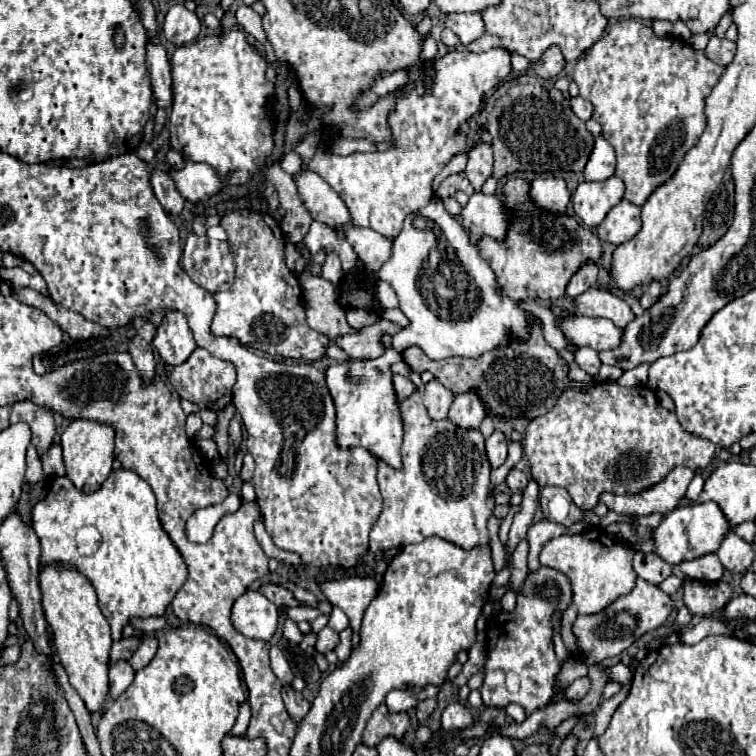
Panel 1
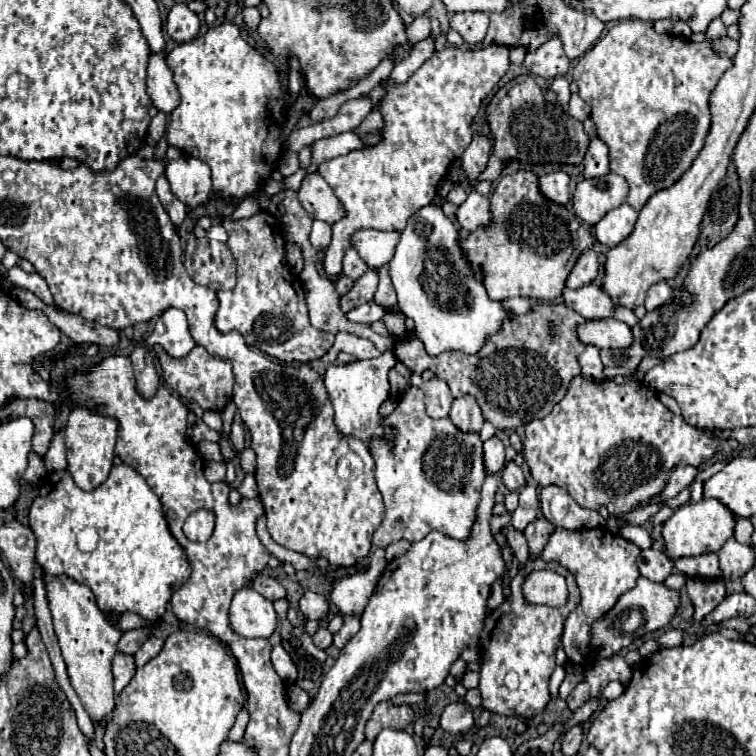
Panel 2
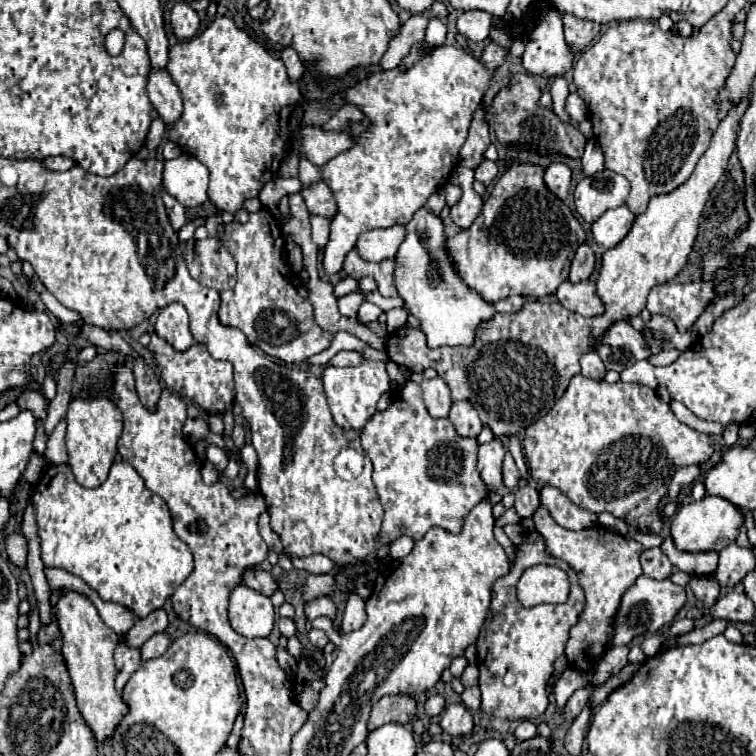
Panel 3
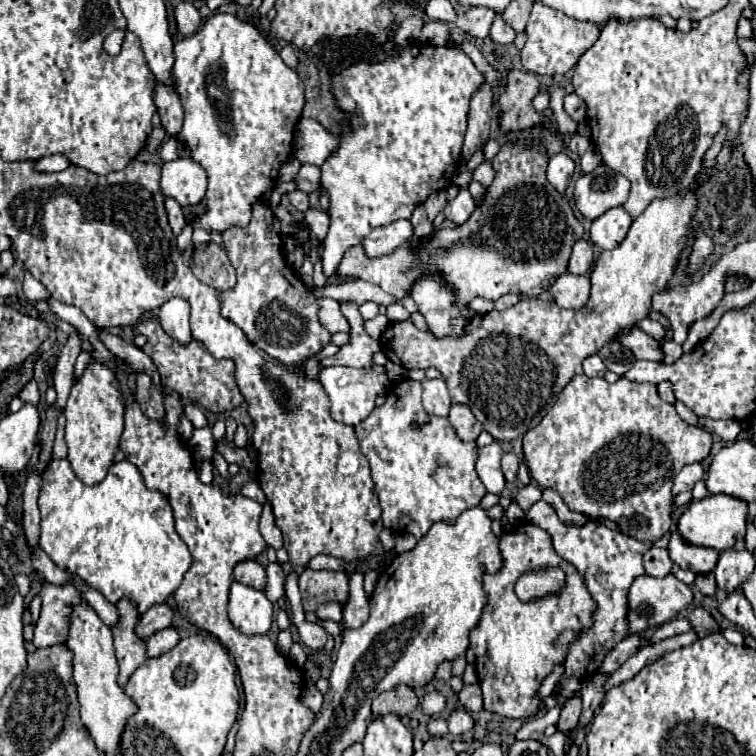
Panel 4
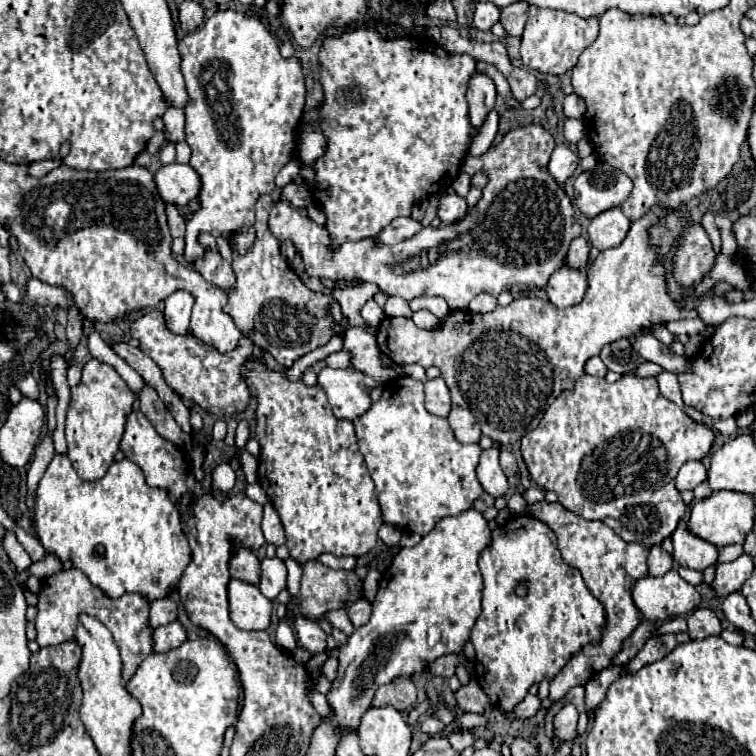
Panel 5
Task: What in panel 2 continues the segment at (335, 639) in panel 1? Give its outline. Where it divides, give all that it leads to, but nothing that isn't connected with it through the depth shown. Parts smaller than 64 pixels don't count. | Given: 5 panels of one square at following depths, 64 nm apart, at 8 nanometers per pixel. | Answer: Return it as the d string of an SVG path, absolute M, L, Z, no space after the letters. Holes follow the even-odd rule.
M320 628L320 630L312 636L312 640L314 640L314 644L316 644L318 648L326 650L326 648L332 646L332 632L330 632L328 628Z

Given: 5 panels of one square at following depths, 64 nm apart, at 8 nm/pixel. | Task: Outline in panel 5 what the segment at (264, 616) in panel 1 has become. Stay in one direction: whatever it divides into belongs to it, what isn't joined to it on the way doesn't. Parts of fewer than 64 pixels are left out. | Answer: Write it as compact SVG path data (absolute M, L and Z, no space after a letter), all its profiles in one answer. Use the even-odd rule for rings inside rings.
M230 580L228 584L230 620L246 632L266 630L270 626L272 602L258 590L258 586L244 584L242 580Z

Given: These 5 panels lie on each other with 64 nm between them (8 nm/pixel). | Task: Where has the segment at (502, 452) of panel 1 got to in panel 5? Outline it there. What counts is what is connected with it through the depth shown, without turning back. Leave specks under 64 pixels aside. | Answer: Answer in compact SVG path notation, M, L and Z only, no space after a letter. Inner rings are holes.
M492 446L492 448L488 448L488 450L482 450L480 462L478 462L478 468L476 468L478 480L480 480L482 488L484 488L490 496L494 496L494 498L502 496L502 494L508 490L508 480L506 480L502 468L500 468L498 456L500 456L498 446Z

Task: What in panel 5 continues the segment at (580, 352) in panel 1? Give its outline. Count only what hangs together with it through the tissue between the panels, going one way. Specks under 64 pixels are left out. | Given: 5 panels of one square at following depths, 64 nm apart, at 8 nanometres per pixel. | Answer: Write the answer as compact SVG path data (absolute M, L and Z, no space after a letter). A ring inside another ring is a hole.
M594 356L594 358L590 358L590 360L586 362L586 374L604 378L604 376L606 376L606 372L608 372L608 368L604 366L604 362L602 362L598 356Z

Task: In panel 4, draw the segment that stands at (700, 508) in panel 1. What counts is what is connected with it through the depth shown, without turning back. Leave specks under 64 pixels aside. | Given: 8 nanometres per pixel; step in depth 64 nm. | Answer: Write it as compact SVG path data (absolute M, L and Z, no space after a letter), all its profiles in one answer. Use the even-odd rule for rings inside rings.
M712 494L706 496L704 500L690 502L688 508L680 514L676 530L686 544L714 548L720 552L724 548L732 548L736 540L744 538L746 514L748 514L748 504L744 504L742 500L732 500L732 496L724 496L724 494Z

